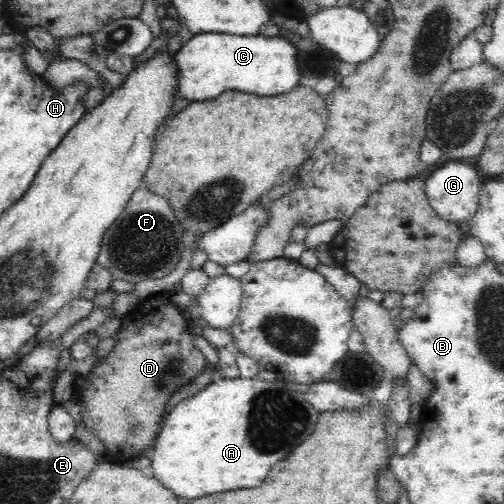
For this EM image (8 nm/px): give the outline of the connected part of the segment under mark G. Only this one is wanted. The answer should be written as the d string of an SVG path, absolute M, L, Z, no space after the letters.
M452 160L449 163L442 164L425 180L425 194L429 206L441 220L456 224L465 231L480 208L481 189L482 184L476 169L472 165Z

